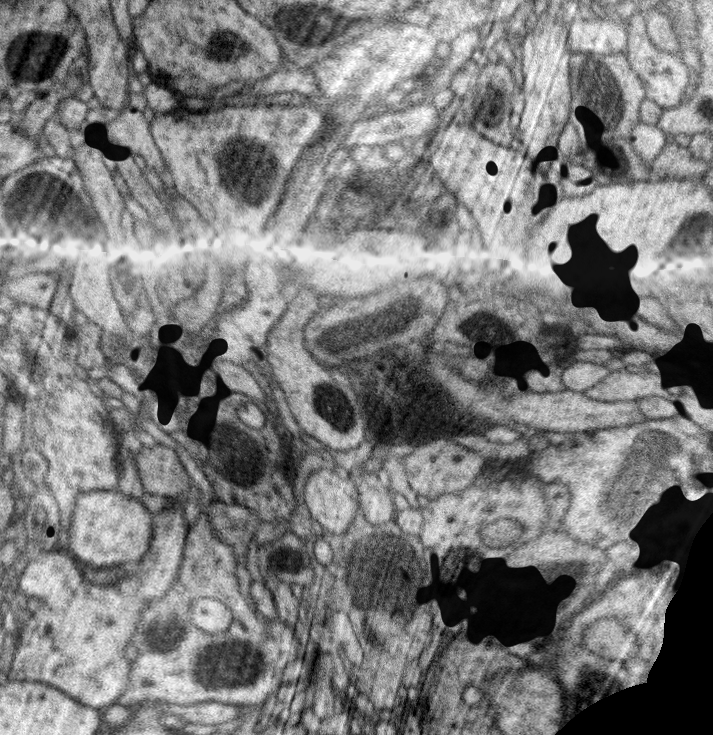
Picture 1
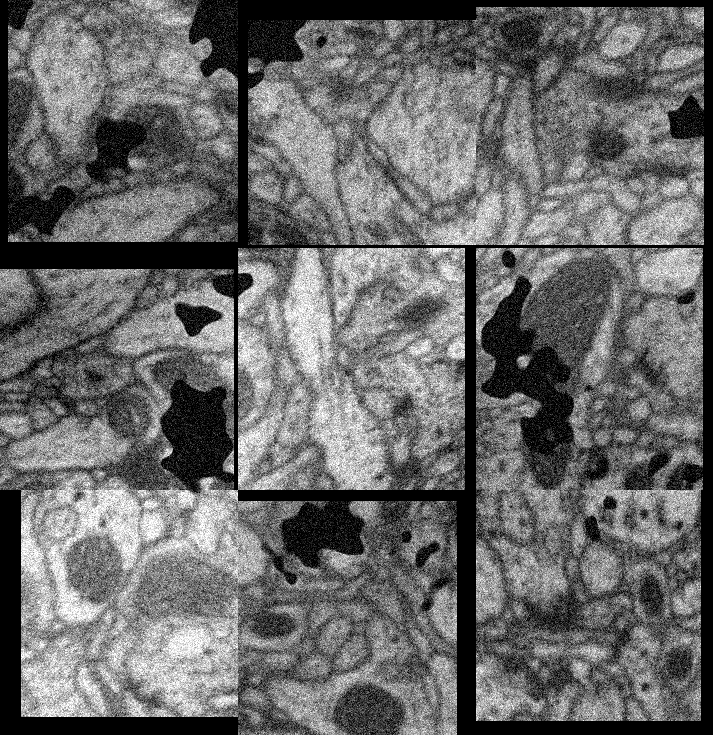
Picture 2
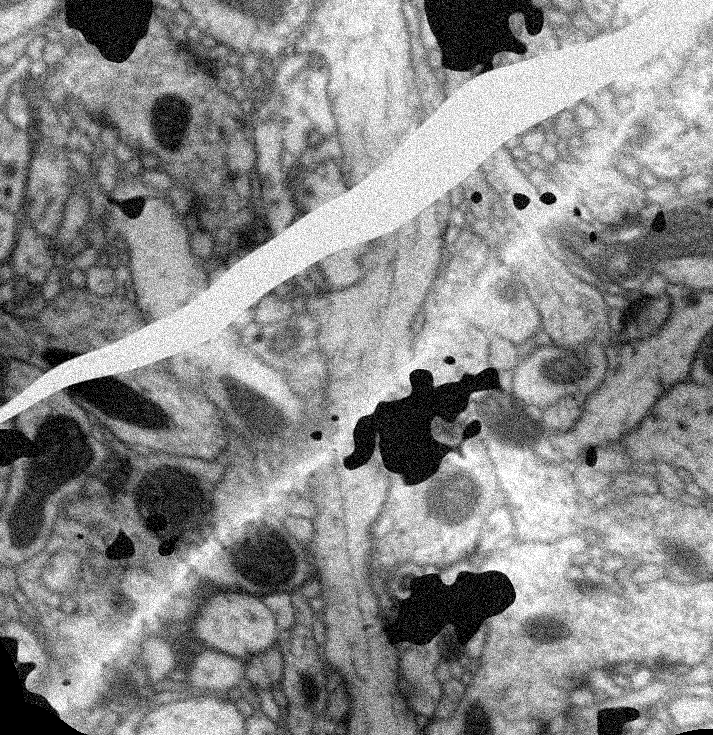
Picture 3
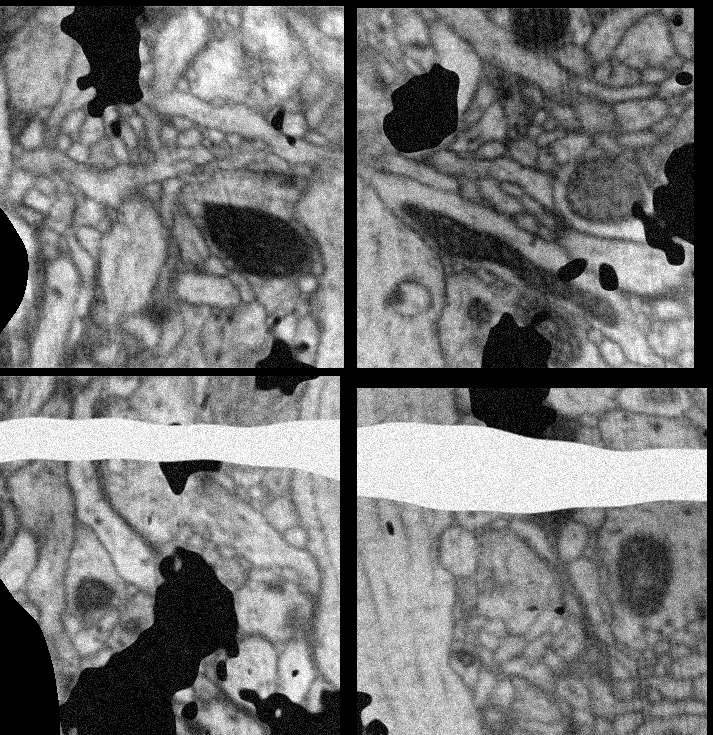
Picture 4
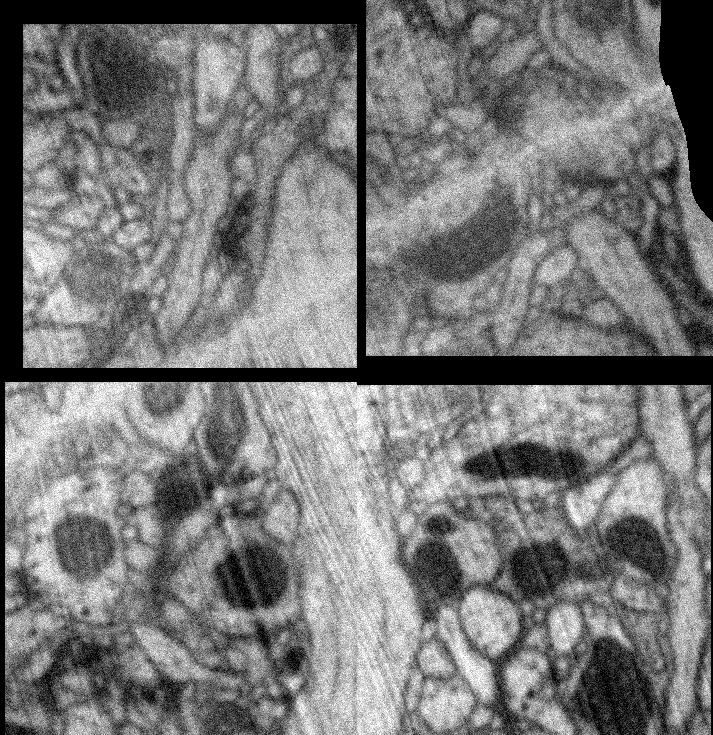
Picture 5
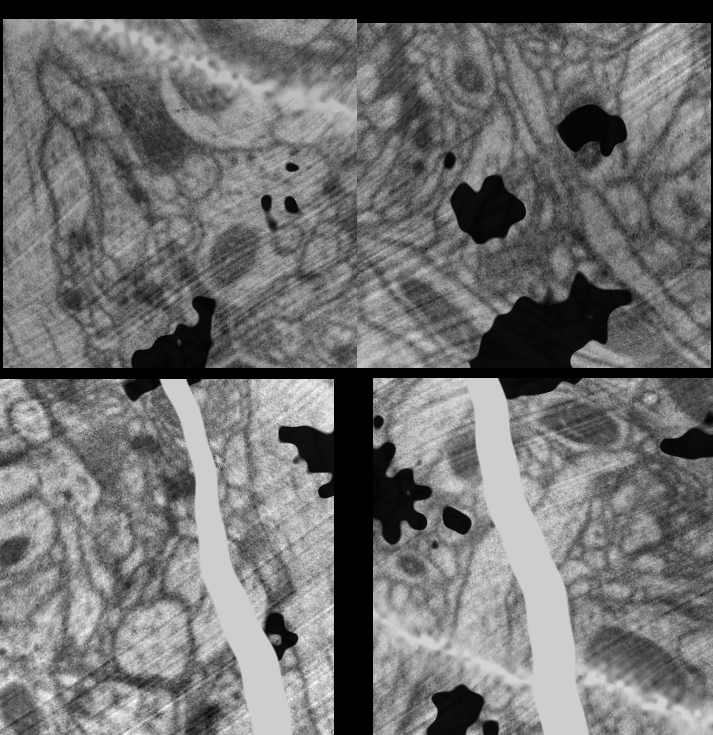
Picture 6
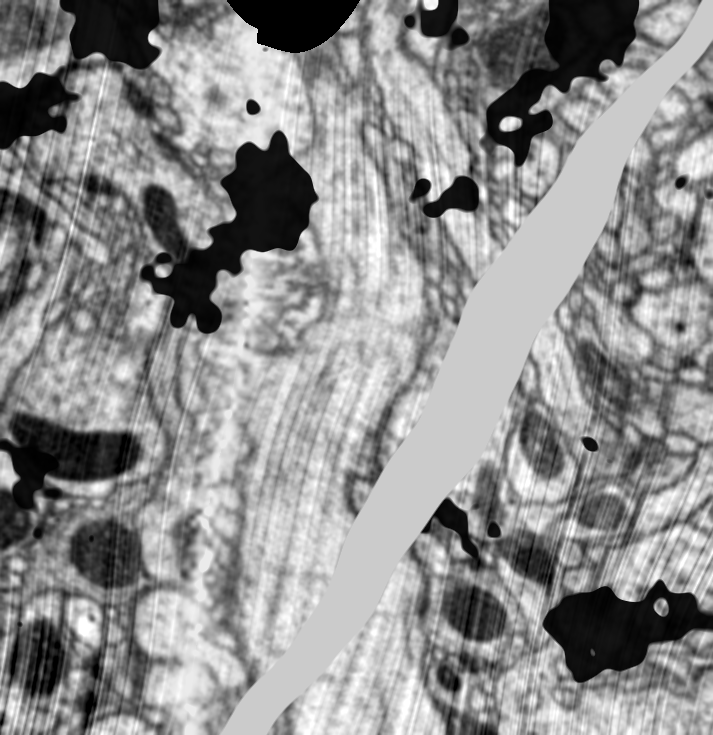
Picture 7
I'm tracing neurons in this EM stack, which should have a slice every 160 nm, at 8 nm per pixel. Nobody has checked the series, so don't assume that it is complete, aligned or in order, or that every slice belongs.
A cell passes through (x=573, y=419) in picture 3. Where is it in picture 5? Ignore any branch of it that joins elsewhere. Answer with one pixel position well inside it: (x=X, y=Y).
(x=137, y=489)

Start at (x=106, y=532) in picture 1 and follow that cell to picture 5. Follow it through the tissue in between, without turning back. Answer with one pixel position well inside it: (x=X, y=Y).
(x=491, y=621)

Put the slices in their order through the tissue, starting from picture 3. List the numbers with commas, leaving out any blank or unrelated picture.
3, 7, 5, 4, 6, 2, 1

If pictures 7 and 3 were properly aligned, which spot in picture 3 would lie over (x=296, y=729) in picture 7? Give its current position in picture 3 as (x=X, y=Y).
(x=327, y=649)

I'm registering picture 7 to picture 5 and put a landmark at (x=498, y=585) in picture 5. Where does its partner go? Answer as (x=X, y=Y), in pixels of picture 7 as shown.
(x=147, y=572)

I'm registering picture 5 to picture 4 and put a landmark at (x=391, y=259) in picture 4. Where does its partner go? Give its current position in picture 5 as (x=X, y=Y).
(x=309, y=322)

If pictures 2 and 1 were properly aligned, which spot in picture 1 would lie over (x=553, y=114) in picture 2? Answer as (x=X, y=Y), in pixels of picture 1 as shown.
(x=81, y=33)

